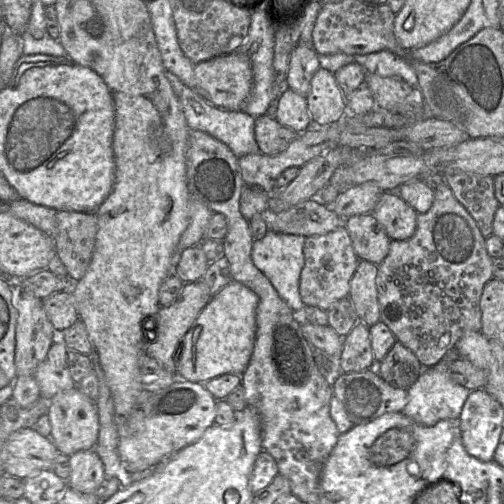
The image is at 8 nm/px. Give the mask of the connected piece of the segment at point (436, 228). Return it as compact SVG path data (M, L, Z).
M445 182L434 190L430 209L417 215L414 235L404 241L391 240L387 256L378 265L380 321L391 330L397 341L414 353L424 368L434 366L447 357L450 351L454 351L463 334L481 331L480 297L484 285L491 278L492 258L486 250L485 237Z

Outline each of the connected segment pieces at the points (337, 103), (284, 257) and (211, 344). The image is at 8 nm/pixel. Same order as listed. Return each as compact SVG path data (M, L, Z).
M319 67L305 97L312 126L328 126L347 115L347 103L332 72Z
M268 230L262 238L254 240L251 251L255 267L269 279L280 297L297 316L302 315L305 306L299 293L300 274L304 266L304 242L304 236Z
M232 280L212 296L181 342L178 380L204 384L224 374L241 376L255 344L257 304L258 297L250 288Z

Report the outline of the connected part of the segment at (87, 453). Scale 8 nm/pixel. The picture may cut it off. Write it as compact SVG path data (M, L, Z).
M92 450L78 451L69 456L70 477L67 485L79 492L97 493L106 476L103 464Z

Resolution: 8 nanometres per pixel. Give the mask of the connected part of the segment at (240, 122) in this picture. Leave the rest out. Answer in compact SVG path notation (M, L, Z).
M166 70L165 76L169 80L172 89L179 100L190 131L198 130L205 132L223 142L230 150L232 150L237 158L259 152L254 134L255 117L250 116L241 110L229 111L215 107L199 96L193 89L183 84L181 80L170 71Z

